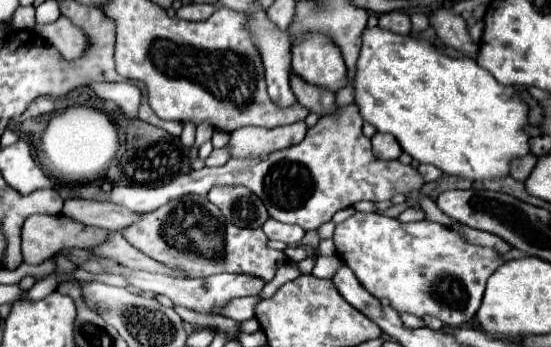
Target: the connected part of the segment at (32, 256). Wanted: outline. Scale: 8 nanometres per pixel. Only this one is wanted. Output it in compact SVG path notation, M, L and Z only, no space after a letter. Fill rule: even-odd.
M58 214L58 216L30 216L24 222L24 228L22 228L24 262L26 264L42 264L44 260L56 256L60 250L96 246L100 242L92 242L92 240L104 240L106 234L108 234L106 230L100 230L96 226L84 226L84 224L64 216L64 214Z

